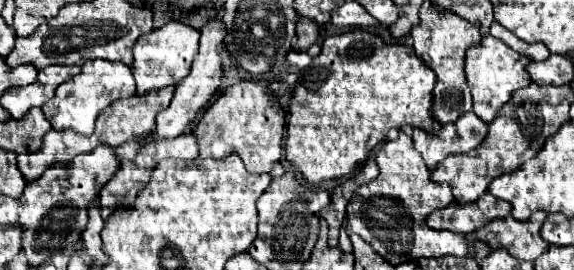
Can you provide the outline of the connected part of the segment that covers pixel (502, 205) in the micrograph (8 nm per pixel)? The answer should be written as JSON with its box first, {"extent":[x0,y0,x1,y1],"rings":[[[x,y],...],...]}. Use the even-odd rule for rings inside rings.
{"extent":[426,191,510,233],"rings":[[[486,191],[474,203],[450,203],[440,211],[432,211],[426,217],[426,223],[432,229],[472,233],[478,227],[490,223],[490,219],[498,219],[502,215],[508,215],[510,211],[510,203],[496,199],[494,195],[490,195],[490,191]]]}

